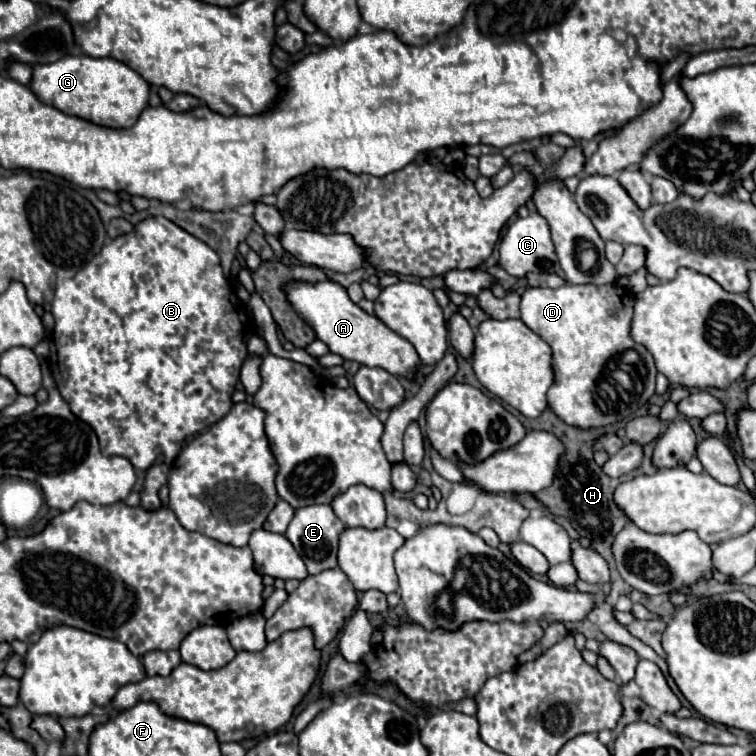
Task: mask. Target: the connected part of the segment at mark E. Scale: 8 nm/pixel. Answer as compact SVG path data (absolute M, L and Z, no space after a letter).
M315 504L295 510L295 516L285 532L301 560L305 562L309 574L319 574L323 570L337 568L337 548L339 548L339 536L345 530L345 524L335 516L333 508L327 504Z

